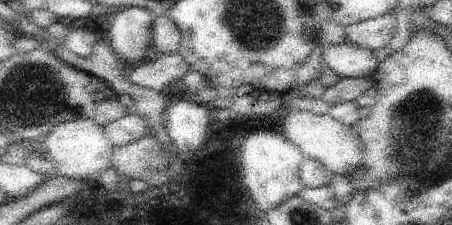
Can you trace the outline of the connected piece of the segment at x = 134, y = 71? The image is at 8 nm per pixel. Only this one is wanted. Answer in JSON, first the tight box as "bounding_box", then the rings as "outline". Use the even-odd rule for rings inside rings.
{"bounding_box":[128,54,190,92],"outline":[[[160,54],[156,60],[142,60],[128,68],[128,80],[136,86],[164,92],[166,86],[180,82],[184,74],[190,72],[188,62],[176,54]]]}

